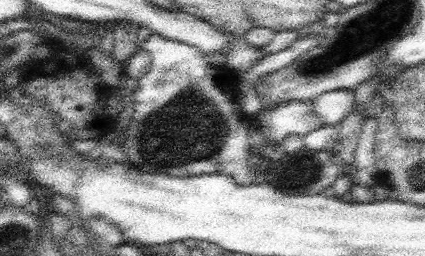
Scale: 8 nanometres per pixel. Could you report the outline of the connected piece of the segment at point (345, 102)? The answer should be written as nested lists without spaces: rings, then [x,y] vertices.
[[[336,89],[321,94],[314,100],[313,111],[323,119],[326,125],[338,127],[354,110],[355,90]]]

